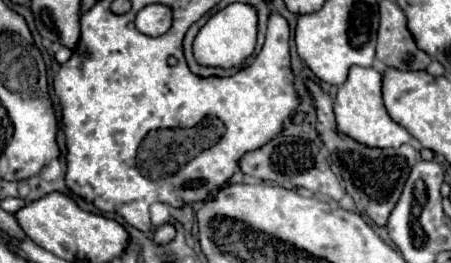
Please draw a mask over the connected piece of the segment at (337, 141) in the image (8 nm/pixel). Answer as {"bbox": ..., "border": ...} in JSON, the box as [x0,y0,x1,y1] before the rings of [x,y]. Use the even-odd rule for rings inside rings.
{"bbox":[305,78,417,226],"border":[[[311,78],[305,80],[305,86],[311,92],[313,106],[317,110],[317,134],[323,140],[323,144],[327,146],[329,156],[333,158],[333,164],[339,164],[345,190],[355,200],[355,206],[357,206],[359,212],[367,214],[375,224],[385,226],[387,218],[389,218],[389,214],[391,214],[391,210],[395,206],[395,202],[401,196],[403,184],[405,184],[413,164],[417,162],[417,152],[409,144],[403,144],[399,148],[385,148],[385,150],[369,148],[369,146],[359,144],[351,136],[341,134],[333,126],[335,116],[333,116],[333,100],[331,100],[331,96],[325,94],[321,90],[321,86],[317,82],[313,82]]]}

